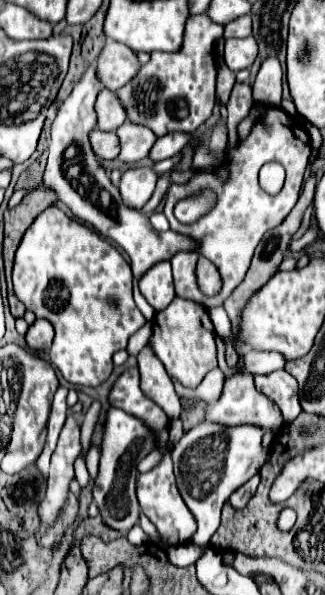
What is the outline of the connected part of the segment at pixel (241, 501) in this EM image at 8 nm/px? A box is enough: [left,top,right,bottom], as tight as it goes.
[230,475,260,509]

